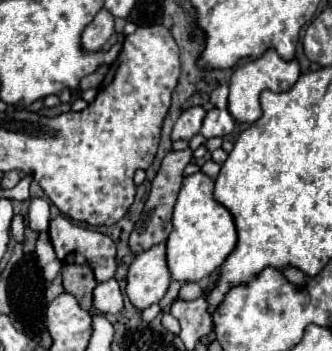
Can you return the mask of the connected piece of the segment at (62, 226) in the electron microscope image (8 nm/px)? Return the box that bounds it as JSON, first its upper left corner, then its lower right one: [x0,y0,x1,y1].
[49,216,117,282]

